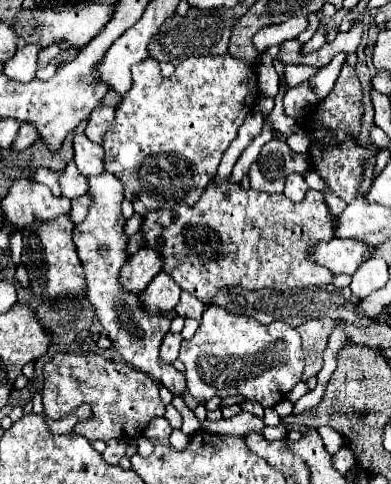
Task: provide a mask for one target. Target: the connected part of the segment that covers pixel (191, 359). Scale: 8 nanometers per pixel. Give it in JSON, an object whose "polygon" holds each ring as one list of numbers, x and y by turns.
{"polygon":[[220,307,204,309,202,327,190,341,182,341,178,359,186,365,188,391,196,401,240,395,258,401,262,407,274,407,304,371,304,353,296,329,284,321,262,325,254,317,232,315]]}

